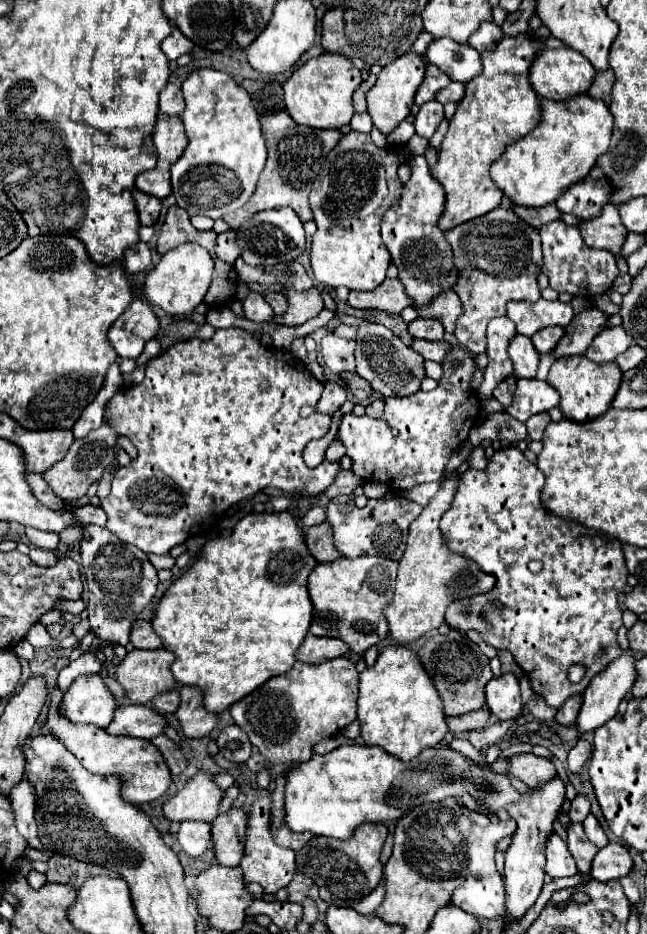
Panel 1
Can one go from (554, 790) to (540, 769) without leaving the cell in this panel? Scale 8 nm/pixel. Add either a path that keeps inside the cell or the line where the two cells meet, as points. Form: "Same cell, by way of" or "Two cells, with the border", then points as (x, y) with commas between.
Two cells, with the border (528, 788), (542, 787), (544, 786), (544, 784), (547, 784), (556, 774)

